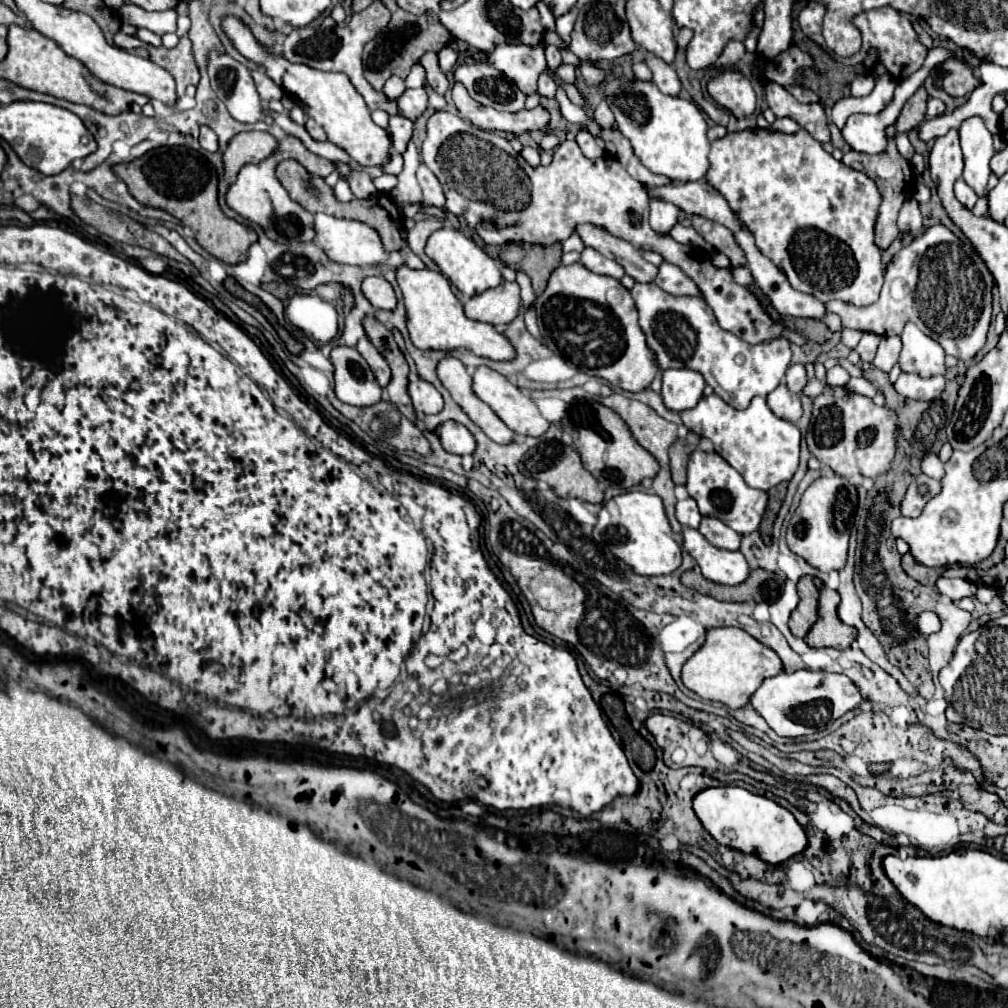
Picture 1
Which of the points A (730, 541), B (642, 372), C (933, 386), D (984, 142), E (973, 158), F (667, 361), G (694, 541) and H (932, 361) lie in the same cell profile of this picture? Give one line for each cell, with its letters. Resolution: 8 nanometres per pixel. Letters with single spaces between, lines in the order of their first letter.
A
B
C
D E
F
G
H

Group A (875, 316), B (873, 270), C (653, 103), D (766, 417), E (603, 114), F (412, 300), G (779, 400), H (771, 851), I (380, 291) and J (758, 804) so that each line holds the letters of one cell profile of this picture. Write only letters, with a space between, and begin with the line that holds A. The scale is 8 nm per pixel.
A
B
C
D
E
F
G
H J
I

